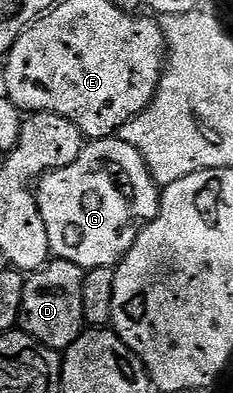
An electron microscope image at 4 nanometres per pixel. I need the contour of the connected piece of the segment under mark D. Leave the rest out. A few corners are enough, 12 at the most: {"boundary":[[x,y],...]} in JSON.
{"boundary":[[49,260],[24,282],[19,328],[63,351],[85,332],[85,270]]}

